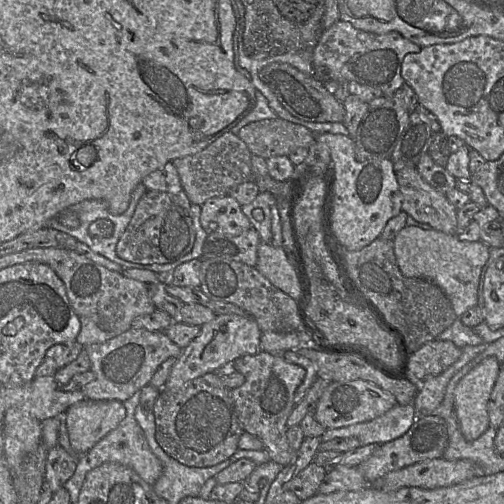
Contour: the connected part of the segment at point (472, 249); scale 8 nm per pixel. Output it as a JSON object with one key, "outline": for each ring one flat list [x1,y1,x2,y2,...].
{"outline":[[406,225,394,238,394,254,402,274,423,278,436,284,450,300,457,317,477,305,481,270,489,258,489,248,482,241,461,241,456,235,435,229]]}

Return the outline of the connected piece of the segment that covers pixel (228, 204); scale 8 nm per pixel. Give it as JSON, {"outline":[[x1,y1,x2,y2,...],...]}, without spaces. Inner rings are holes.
{"outline":[[229,195,207,199,201,205,200,223,207,234,235,236,252,227,241,205]]}

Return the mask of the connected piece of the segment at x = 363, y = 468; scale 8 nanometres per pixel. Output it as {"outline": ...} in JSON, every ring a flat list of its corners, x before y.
{"outline":[[439,415,418,416,401,437,380,445,358,469,368,483,383,478,387,473,424,460,441,458,448,445,446,421]]}

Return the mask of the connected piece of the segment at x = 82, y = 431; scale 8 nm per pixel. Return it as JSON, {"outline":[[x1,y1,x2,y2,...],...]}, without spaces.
{"outline":[[84,400,65,412,71,448,78,456,87,453,125,418,126,410,117,400]]}

